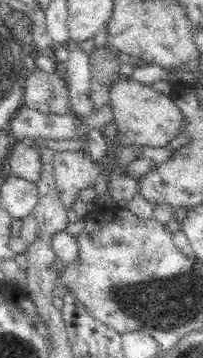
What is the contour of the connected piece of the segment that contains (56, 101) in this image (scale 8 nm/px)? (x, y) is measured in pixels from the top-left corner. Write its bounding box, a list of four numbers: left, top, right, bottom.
[23,66,69,114]

